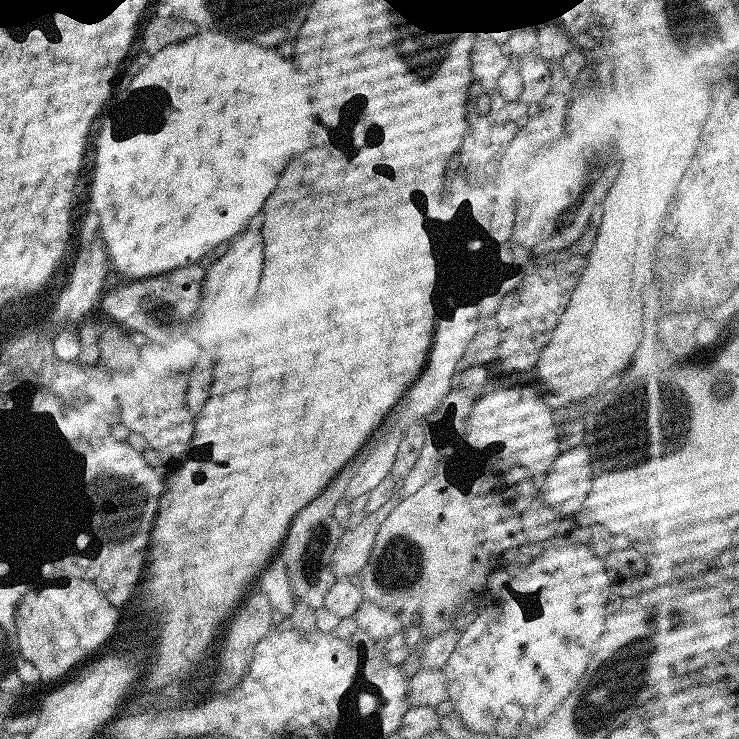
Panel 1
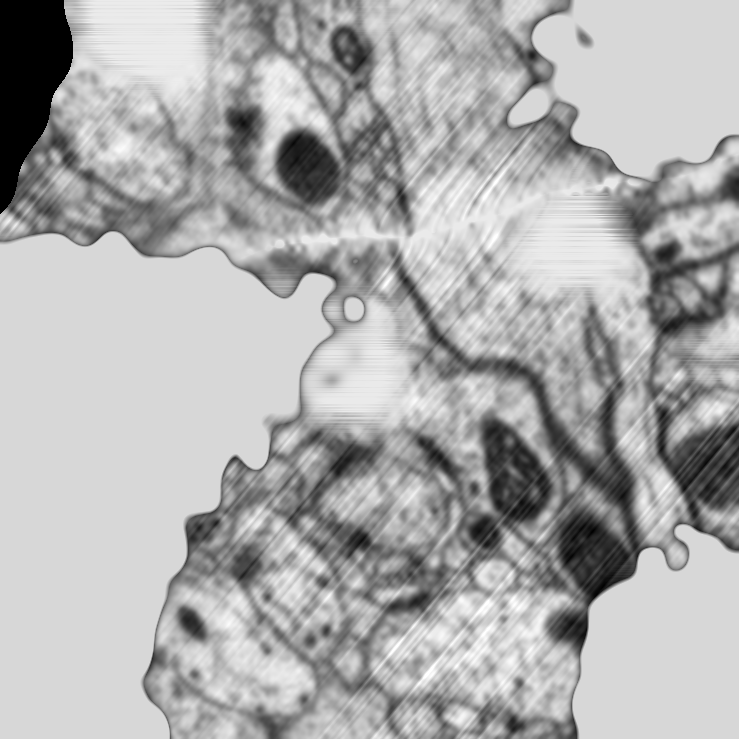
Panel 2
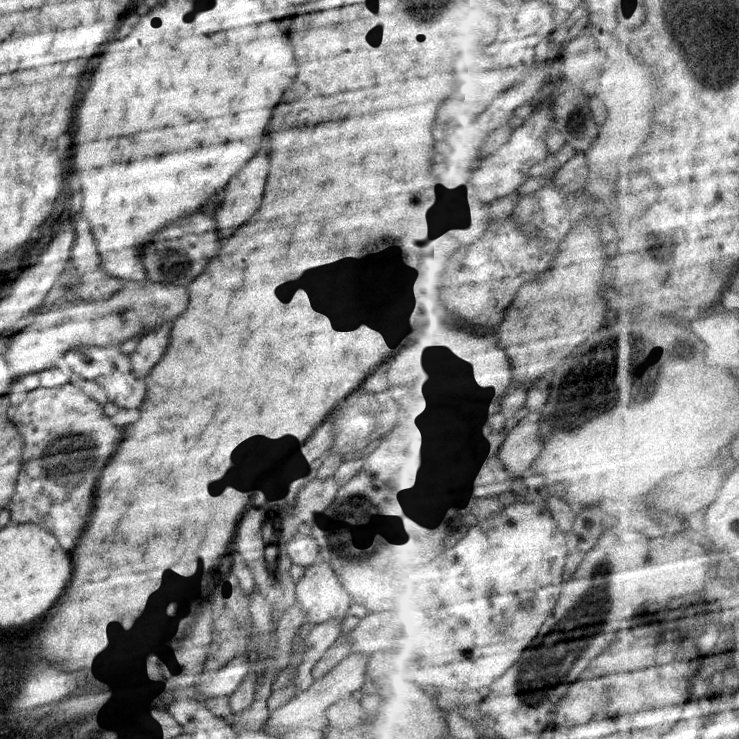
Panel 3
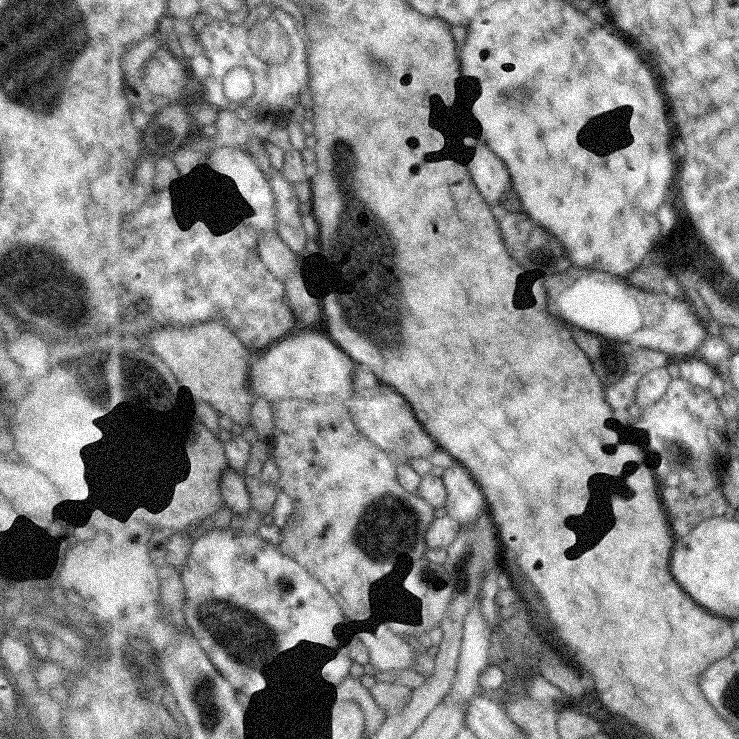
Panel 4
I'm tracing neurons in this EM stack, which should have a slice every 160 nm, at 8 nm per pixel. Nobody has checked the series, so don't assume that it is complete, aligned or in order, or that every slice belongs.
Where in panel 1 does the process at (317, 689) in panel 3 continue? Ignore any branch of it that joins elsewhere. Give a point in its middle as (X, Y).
(429, 688)

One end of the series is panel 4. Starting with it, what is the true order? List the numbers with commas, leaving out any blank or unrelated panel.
4, 3, 1, 2

